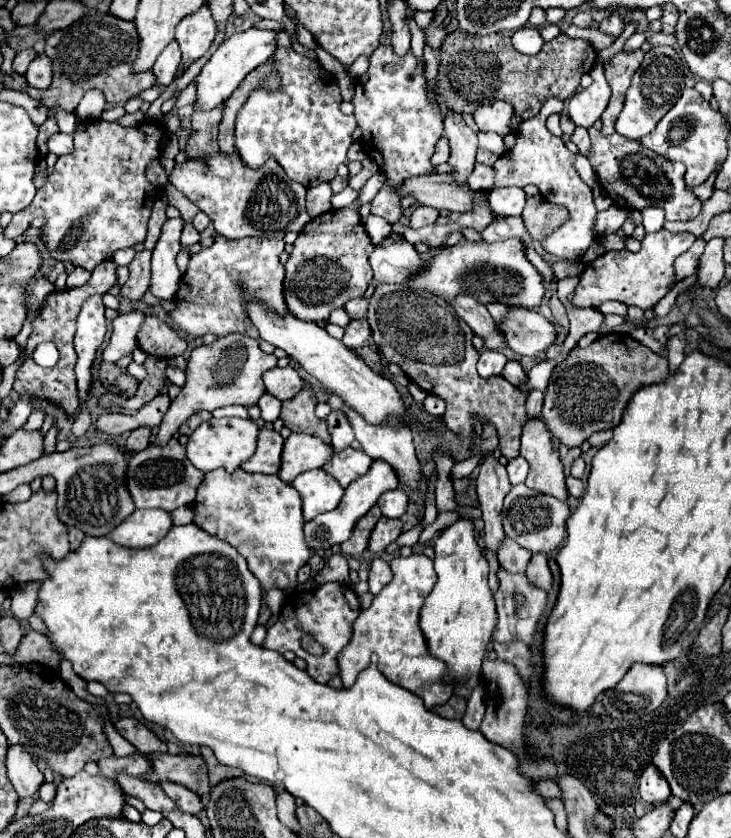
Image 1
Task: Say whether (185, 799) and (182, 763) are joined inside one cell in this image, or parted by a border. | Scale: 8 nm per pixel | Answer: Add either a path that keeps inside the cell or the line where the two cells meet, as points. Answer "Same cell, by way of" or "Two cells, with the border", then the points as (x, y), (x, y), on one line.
Two cells, with the border (159, 782), (174, 782), (186, 786), (189, 790), (196, 792), (197, 794), (199, 794), (199, 796), (202, 796), (204, 798)

